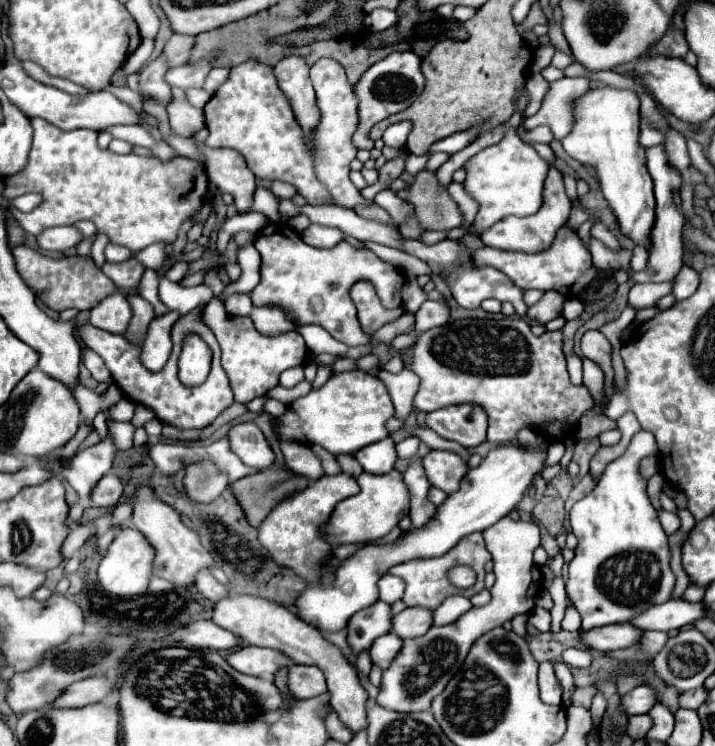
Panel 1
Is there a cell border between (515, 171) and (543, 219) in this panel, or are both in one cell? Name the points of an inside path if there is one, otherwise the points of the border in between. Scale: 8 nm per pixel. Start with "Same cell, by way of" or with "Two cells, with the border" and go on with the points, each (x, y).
Two cells, with the border (487, 231), (489, 227), (498, 223), (501, 219), (506, 219), (510, 216), (526, 217), (537, 213), (542, 205), (543, 185), (550, 168)

